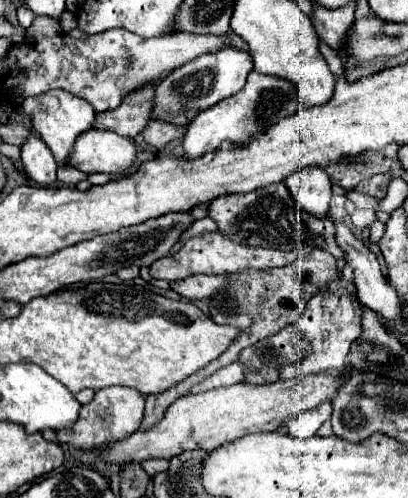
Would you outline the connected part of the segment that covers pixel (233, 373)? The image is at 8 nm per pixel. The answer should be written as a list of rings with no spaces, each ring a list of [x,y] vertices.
[[[234,362],[226,368],[220,368],[216,370],[212,376],[208,376],[206,380],[198,382],[192,392],[202,392],[202,390],[212,390],[216,386],[230,386],[230,384],[236,384],[236,382],[242,382],[244,380],[244,372],[242,372],[242,364],[240,362]]]

